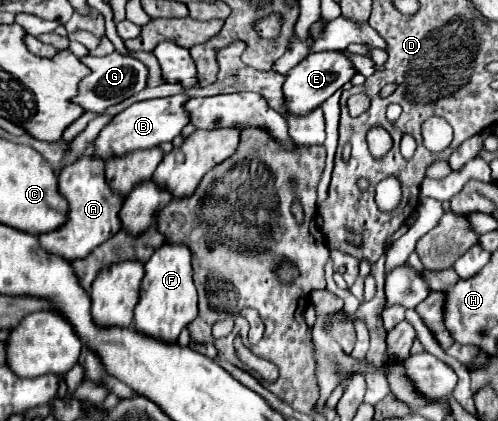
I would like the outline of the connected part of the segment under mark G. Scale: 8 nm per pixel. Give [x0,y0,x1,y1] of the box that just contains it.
[76,52,148,112]

